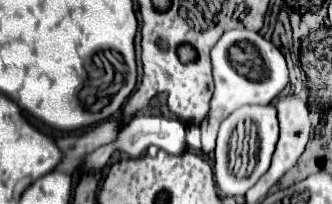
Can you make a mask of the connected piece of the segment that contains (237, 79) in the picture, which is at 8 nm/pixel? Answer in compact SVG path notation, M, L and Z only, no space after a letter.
M228 30L222 34L220 42L212 48L212 68L214 68L214 94L210 100L210 112L200 124L202 128L202 150L208 154L214 150L214 140L218 126L234 110L244 104L270 104L288 84L288 66L282 52L264 36L254 30Z

